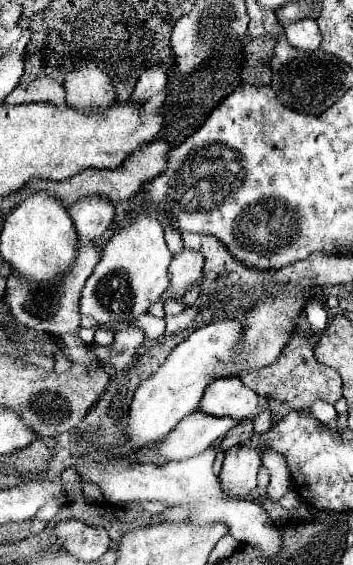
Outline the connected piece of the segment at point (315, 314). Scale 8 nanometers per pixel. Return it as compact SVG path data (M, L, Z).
M313 298L313 300L309 300L309 304L307 304L307 308L305 308L305 314L307 314L307 322L309 322L313 334L323 332L323 328L327 326L327 310L325 310L325 306L321 306L321 304Z

